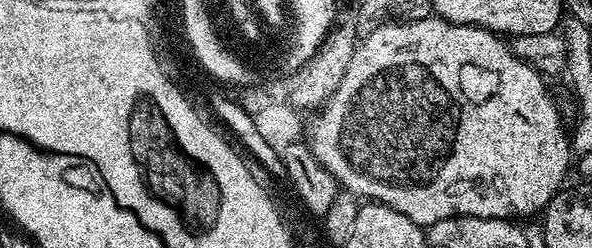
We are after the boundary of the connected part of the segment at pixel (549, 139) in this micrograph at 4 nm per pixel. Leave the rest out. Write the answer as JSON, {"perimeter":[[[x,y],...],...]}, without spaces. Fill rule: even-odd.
{"perimeter":[[[438,16],[416,22],[388,22],[385,26],[378,26],[356,45],[353,60],[349,60],[349,68],[345,76],[341,76],[341,84],[337,84],[331,97],[322,103],[323,111],[312,120],[311,131],[306,131],[305,138],[315,159],[335,177],[336,183],[346,193],[393,208],[424,228],[437,220],[470,214],[482,218],[527,220],[519,218],[538,215],[546,210],[564,185],[567,169],[573,166],[572,139],[567,130],[563,131],[563,118],[543,82],[546,82],[544,75],[521,61],[494,30],[485,30],[481,26],[458,26]]]}

